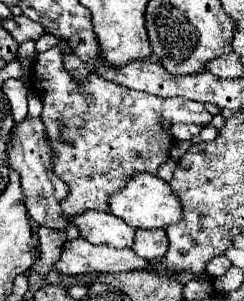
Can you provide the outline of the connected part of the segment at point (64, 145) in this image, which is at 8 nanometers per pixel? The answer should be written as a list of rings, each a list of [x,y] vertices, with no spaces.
[[[58,47],[48,49],[46,53],[38,53],[32,83],[36,93],[44,103],[42,121],[46,125],[46,133],[50,145],[54,149],[54,171],[56,175],[70,185],[70,195],[62,201],[64,215],[72,221],[82,211],[108,211],[108,197],[110,193],[124,187],[132,173],[156,173],[156,169],[168,159],[168,151],[172,145],[170,133],[160,127],[160,121],[166,119],[170,123],[196,123],[196,125],[210,125],[212,115],[204,109],[202,103],[188,101],[188,99],[162,99],[150,93],[126,89],[124,85],[110,83],[100,75],[88,75],[84,83],[74,83],[72,77],[62,67],[62,51]]]

